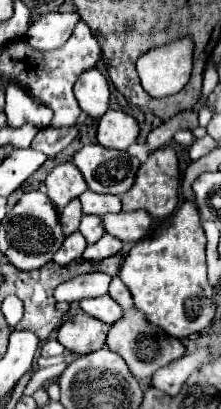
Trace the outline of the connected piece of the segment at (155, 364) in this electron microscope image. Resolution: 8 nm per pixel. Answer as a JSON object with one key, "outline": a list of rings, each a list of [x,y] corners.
{"outline":[[[133,308],[133,310],[127,310],[125,316],[111,326],[109,336],[107,336],[107,346],[109,346],[113,352],[117,352],[117,354],[127,362],[131,374],[133,374],[135,378],[139,378],[139,380],[151,378],[151,374],[153,374],[157,368],[167,366],[169,362],[173,362],[173,360],[177,360],[177,358],[181,358],[181,356],[185,354],[185,346],[183,346],[177,338],[165,334],[165,332],[159,330],[157,326],[151,326],[151,324],[145,320],[145,316],[143,316],[139,310],[135,310],[135,308]]]}

